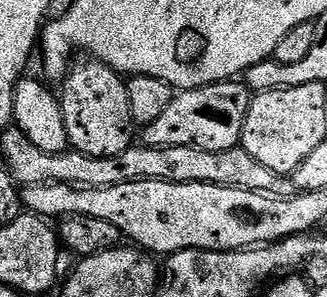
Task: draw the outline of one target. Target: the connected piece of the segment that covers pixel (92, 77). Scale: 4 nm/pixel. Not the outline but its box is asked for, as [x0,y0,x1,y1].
[59,60,135,159]

